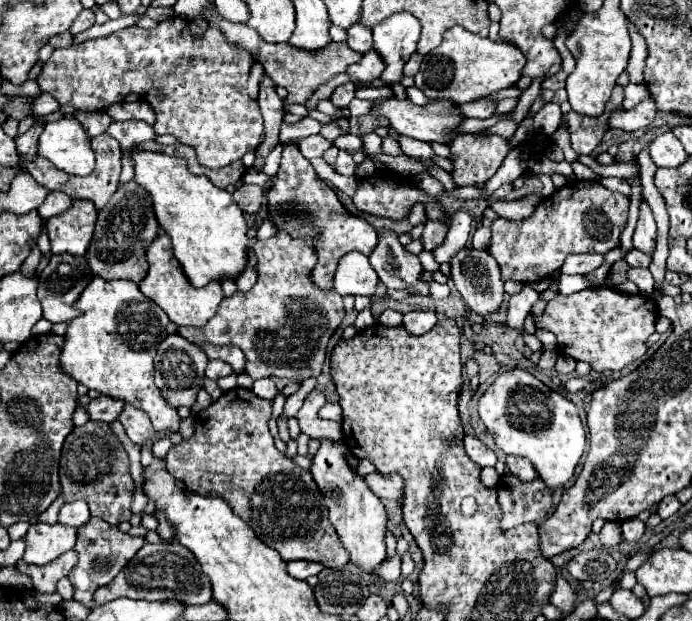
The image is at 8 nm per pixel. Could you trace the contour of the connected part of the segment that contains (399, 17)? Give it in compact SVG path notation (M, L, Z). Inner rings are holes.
M396 12L374 26L374 48L386 62L386 70L380 76L384 82L400 82L406 60L416 52L420 28L418 18L410 12Z

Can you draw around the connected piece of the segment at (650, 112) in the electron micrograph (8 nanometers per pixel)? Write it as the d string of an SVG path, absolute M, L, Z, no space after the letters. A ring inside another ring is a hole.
M648 92L646 98L632 110L624 112L622 108L616 112L616 116L612 116L610 120L610 128L620 128L620 130L626 130L626 132L636 132L636 130L642 130L646 128L654 116L656 116L658 108L656 108L656 98Z

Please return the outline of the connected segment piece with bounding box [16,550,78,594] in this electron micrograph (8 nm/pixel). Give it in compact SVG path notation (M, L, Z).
M74 550L62 554L58 560L46 564L46 566L32 566L32 564L26 564L24 560L18 560L16 562L16 568L22 572L22 574L30 574L30 580L32 580L32 588L36 594L54 594L56 592L56 582L62 578L62 576L68 576L70 570L74 568L78 556Z

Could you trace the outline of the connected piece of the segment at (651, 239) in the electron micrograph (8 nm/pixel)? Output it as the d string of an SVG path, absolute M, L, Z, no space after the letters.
M642 202L640 206L640 220L634 232L634 248L642 250L644 254L652 256L654 248L656 248L656 222L652 216L652 210L646 202Z

